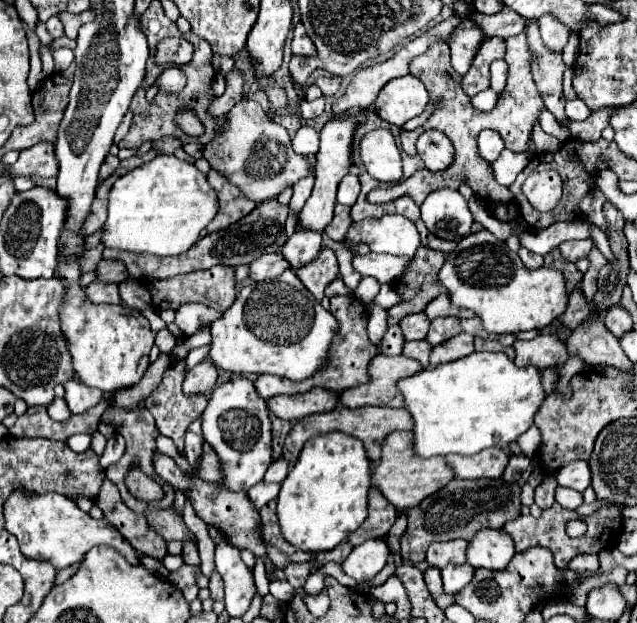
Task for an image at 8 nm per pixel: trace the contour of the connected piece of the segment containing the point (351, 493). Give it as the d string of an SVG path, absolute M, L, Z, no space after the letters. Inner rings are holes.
M332 431L310 437L278 495L278 519L288 543L304 551L330 551L368 517L370 459L360 439Z

